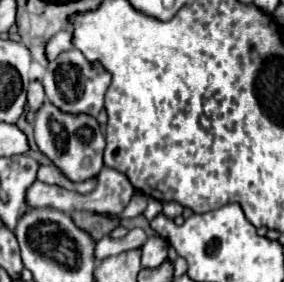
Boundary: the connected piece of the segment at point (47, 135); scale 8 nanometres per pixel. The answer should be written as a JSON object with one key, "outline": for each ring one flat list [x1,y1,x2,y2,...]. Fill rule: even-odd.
{"outline":[[44,102,44,106,38,110,34,120,34,138,38,150,70,180,70,182,84,182,90,178,96,178,104,166,104,136,100,132,98,122,92,116,74,116,64,114,52,102]]}

